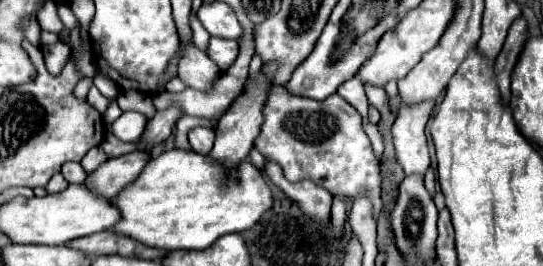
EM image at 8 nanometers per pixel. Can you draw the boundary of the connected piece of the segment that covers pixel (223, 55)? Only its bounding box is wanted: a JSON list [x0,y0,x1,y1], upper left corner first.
[207,38,239,72]

